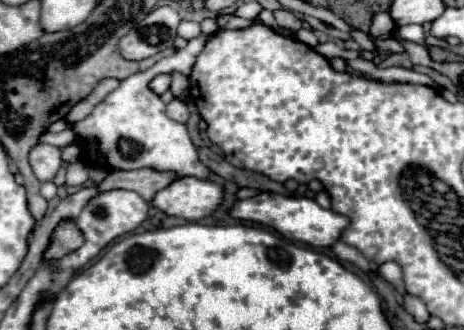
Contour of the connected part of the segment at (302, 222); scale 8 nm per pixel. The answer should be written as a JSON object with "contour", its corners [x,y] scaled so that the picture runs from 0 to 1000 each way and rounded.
{"contour":[[[565,582],[547,600],[509,612],[509,624],[500,630],[500,661],[543,667],[543,673],[582,685],[599,697],[612,721],[634,727],[634,733],[655,733],[677,752],[711,752],[724,727],[733,727],[737,697],[746,697],[746,685],[754,679],[754,661],[720,636],[685,624],[681,606],[672,600],[621,600],[621,594],[603,594],[586,582]]]}

